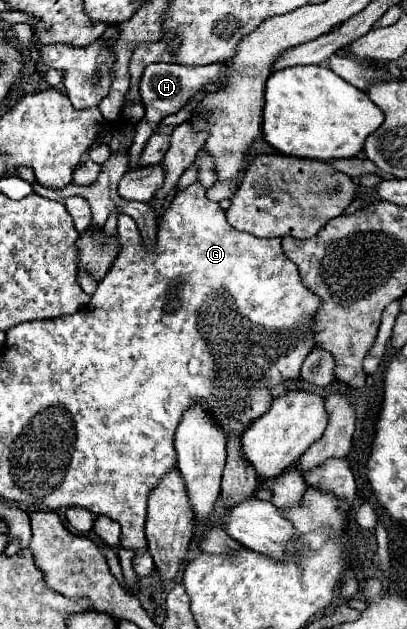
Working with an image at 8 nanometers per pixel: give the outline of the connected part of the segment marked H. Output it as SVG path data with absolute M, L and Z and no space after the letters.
M152 63L144 69L142 81L140 81L140 95L142 95L142 103L146 109L146 115L142 121L138 121L138 131L134 137L134 143L130 147L130 169L140 167L138 165L138 157L142 155L142 149L146 145L146 141L150 139L150 135L154 133L156 125L166 117L172 115L176 111L180 111L194 93L202 91L206 85L210 83L222 83L226 81L226 67L228 63L212 63L212 65L204 65L204 67L182 67L182 65L170 65L170 63Z

